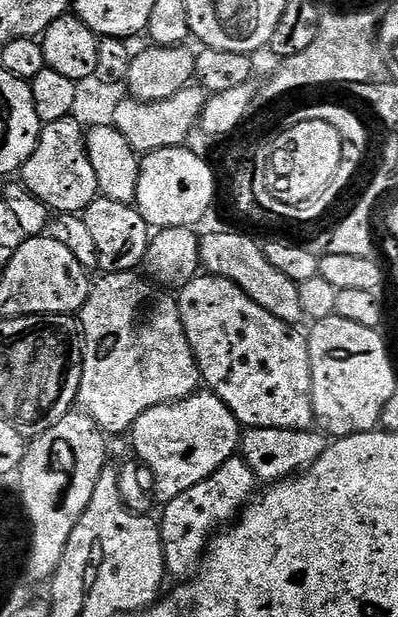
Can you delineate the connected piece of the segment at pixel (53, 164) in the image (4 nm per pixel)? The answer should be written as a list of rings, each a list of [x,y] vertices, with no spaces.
[[[72,116],[44,123],[35,152],[26,160],[19,171],[20,181],[25,183],[26,190],[31,191],[39,201],[49,206],[50,211],[56,212],[58,215],[80,215],[99,196],[95,168],[91,168],[91,160],[87,156],[87,148],[85,147],[86,133],[86,127],[78,123]]]

